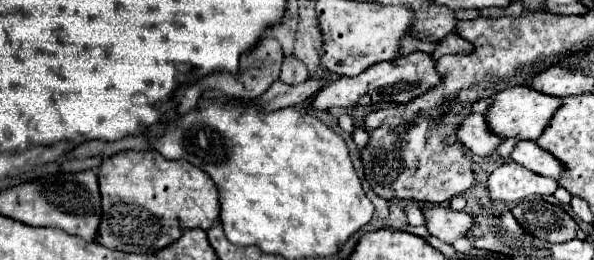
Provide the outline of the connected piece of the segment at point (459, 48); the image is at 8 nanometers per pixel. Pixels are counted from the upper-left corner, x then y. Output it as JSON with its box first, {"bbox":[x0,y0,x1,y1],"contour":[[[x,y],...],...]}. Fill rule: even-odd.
{"bbox":[433,35,473,59],"contour":[[[449,35],[449,37],[439,41],[439,47],[435,49],[433,55],[435,55],[435,59],[439,59],[441,55],[447,55],[447,53],[451,53],[451,55],[469,55],[471,51],[473,51],[471,41],[465,41],[459,35]]]}

